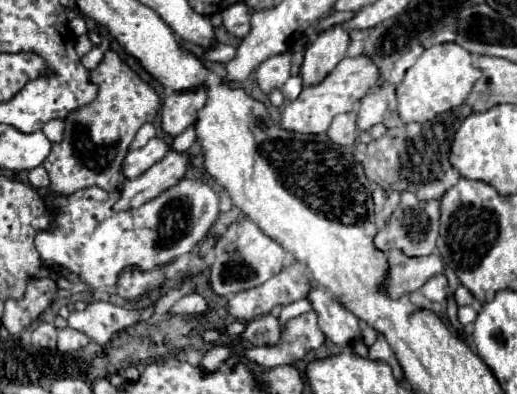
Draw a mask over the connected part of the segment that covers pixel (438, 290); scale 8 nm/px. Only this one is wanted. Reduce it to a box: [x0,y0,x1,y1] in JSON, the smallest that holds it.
[421,274,449,302]

